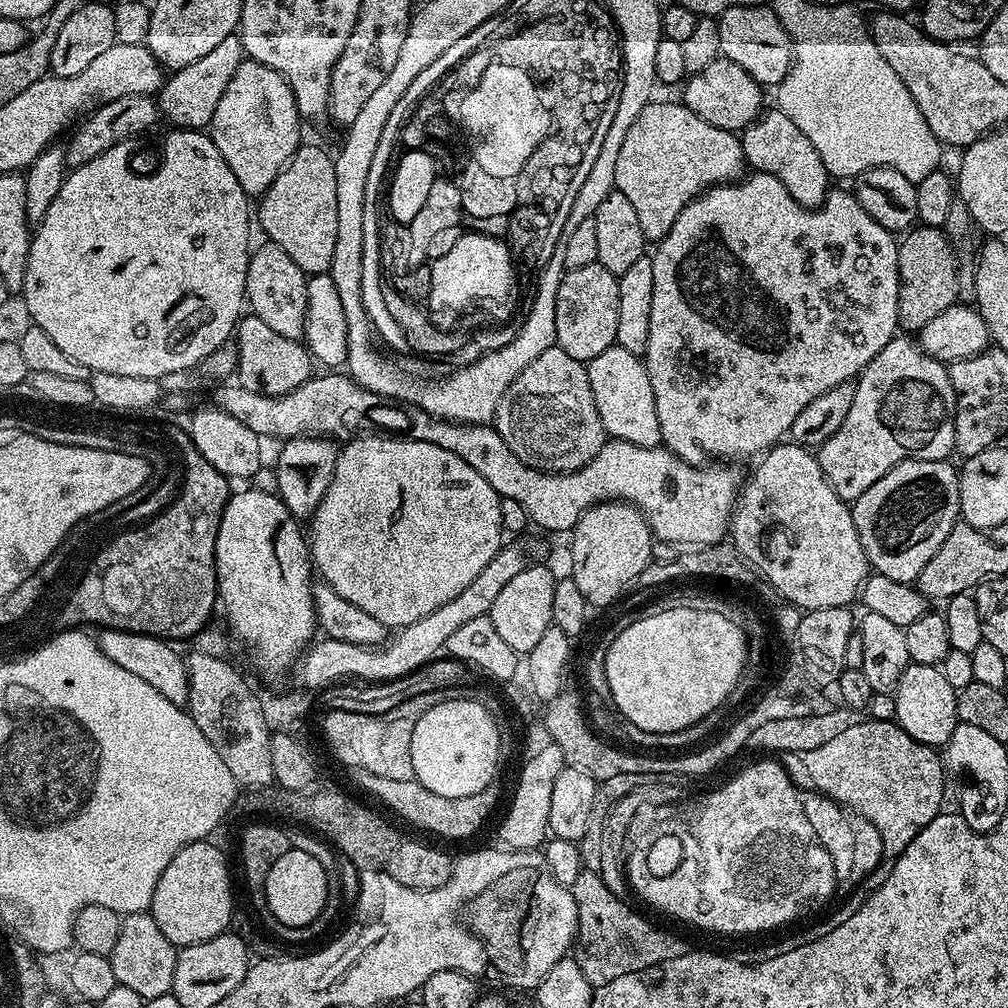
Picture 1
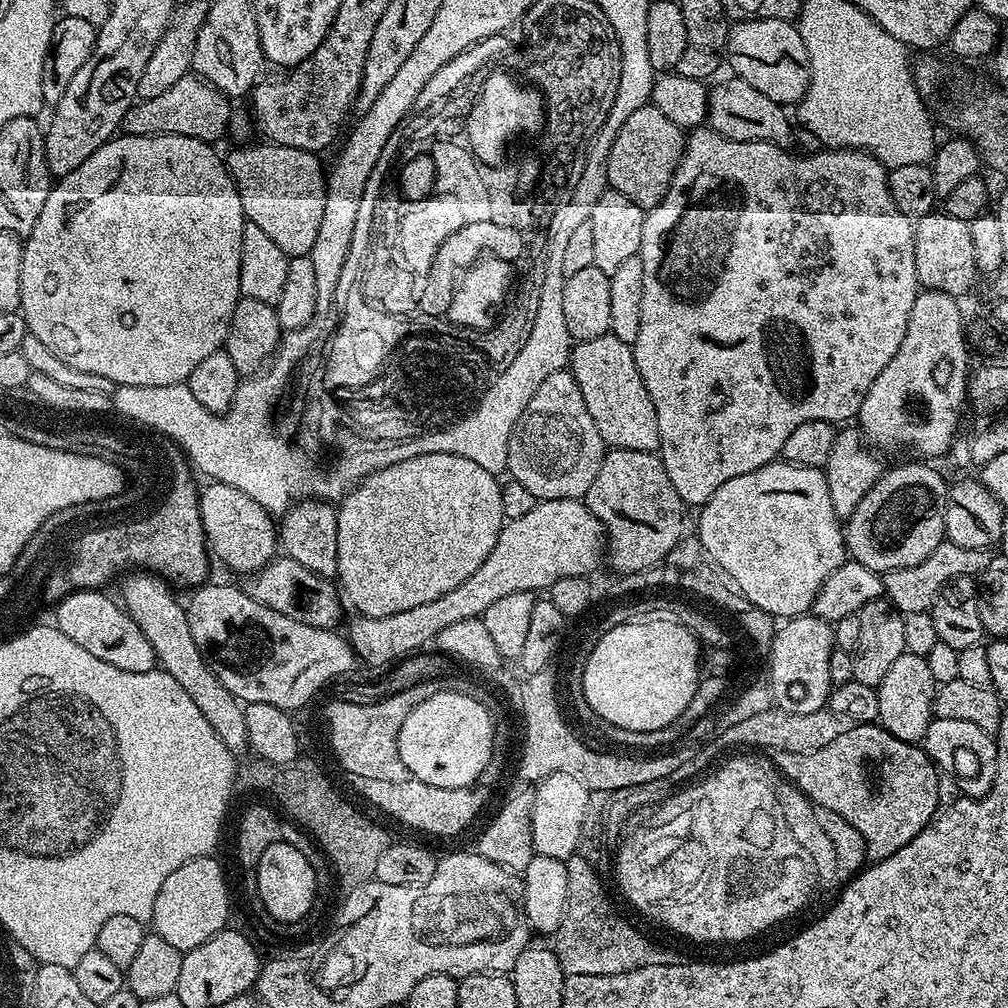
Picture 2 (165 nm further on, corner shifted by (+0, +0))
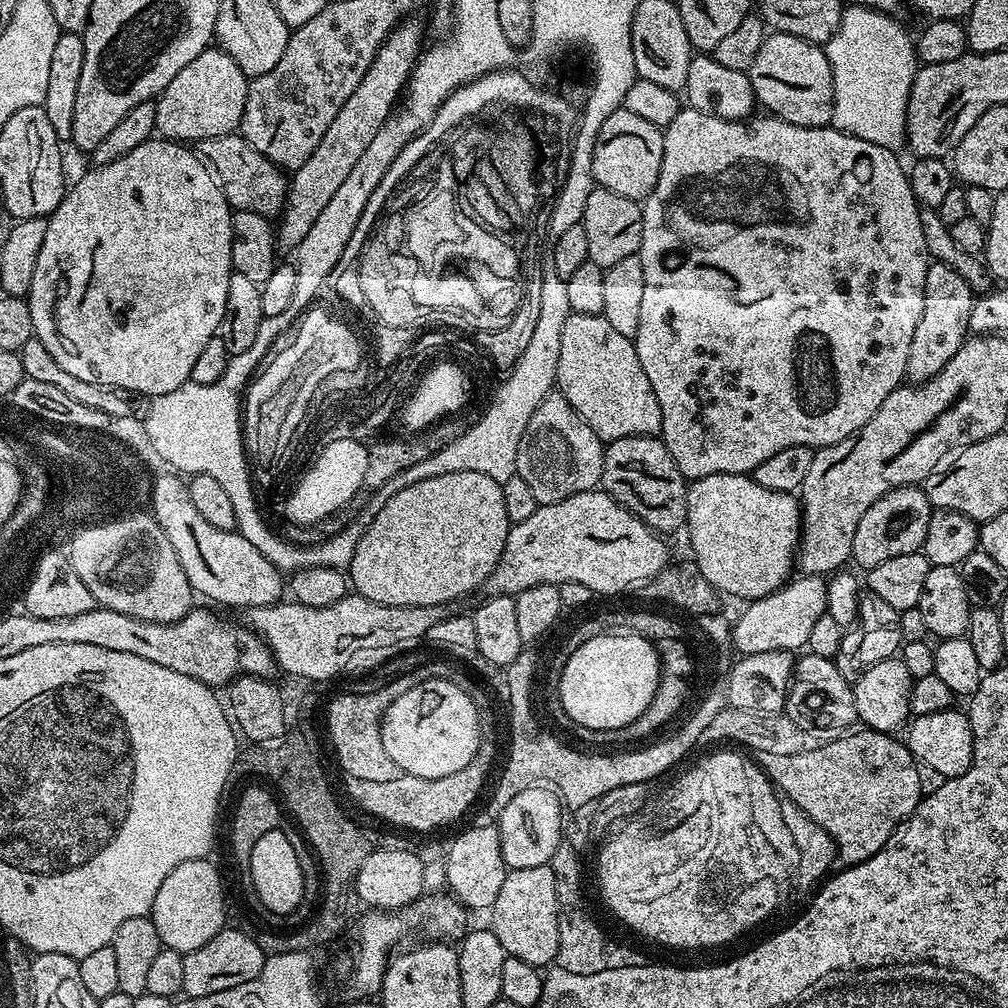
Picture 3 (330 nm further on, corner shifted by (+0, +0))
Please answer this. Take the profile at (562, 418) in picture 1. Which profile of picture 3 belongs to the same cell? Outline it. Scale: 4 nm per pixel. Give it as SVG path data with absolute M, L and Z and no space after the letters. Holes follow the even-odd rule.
M558 390L548 393L548 396L538 406L538 410L534 410L534 414L530 414L530 422L526 422L526 430L522 434L522 442L518 442L518 458L516 459L516 475L522 478L522 482L530 485L530 490L534 494L537 505L553 504L554 502L562 502L562 498L570 498L574 494L582 494L583 492L593 491L600 484L600 479L604 473L604 449L605 441L598 438L598 434L594 434L594 430L590 430L590 426L586 426L586 422L574 410L574 406L570 406L570 402L566 402L566 398Z

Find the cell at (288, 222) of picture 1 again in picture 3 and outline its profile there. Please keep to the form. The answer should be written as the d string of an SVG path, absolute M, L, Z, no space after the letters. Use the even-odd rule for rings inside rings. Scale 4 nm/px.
M239 134L219 136L209 140L201 140L198 152L212 169L220 182L228 205L237 212L250 210L254 214L262 214L269 218L279 217L284 210L284 199L288 196L289 177L285 169L279 168L270 158L258 154Z

